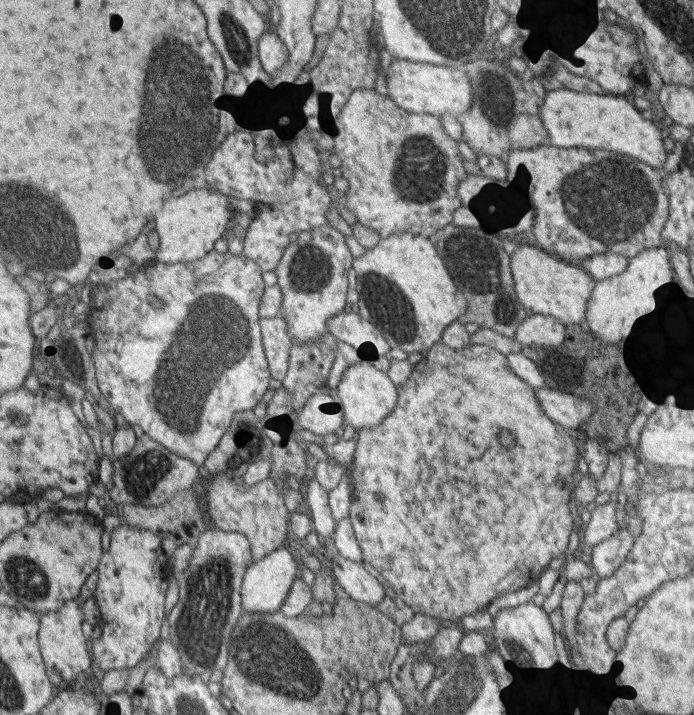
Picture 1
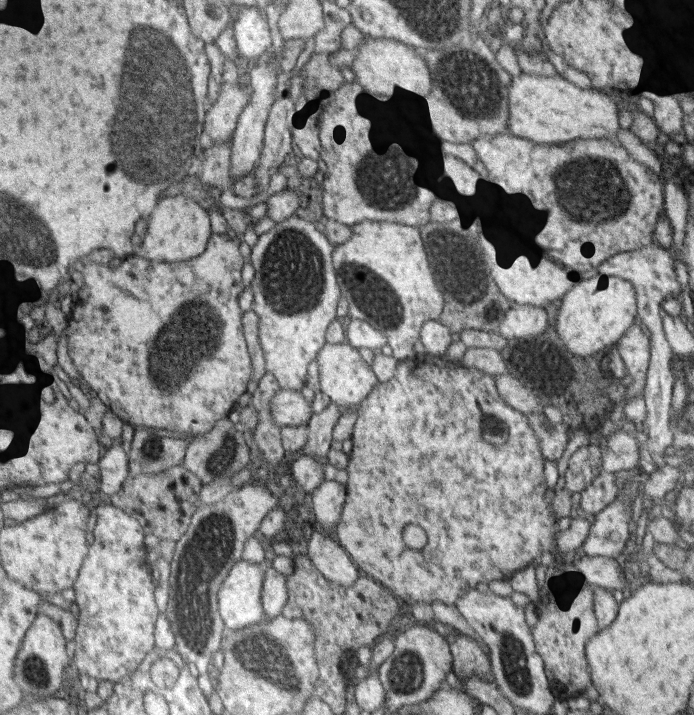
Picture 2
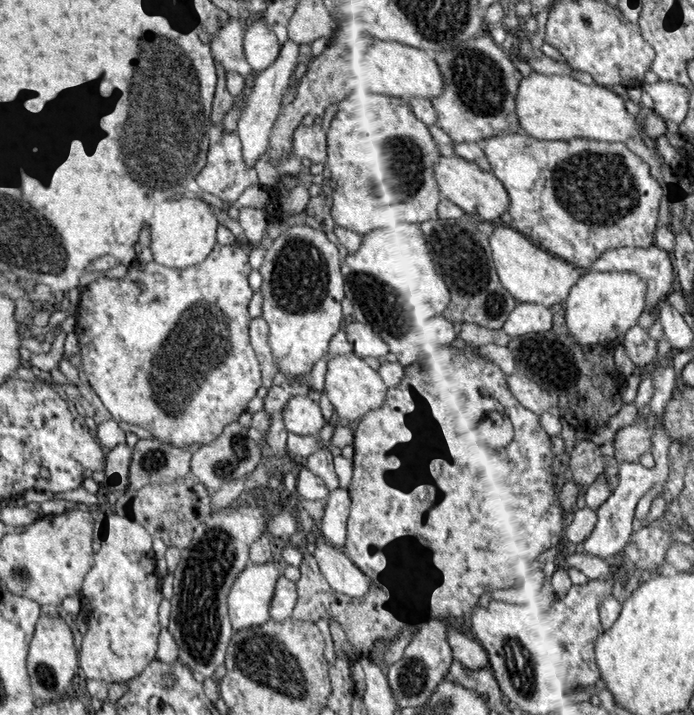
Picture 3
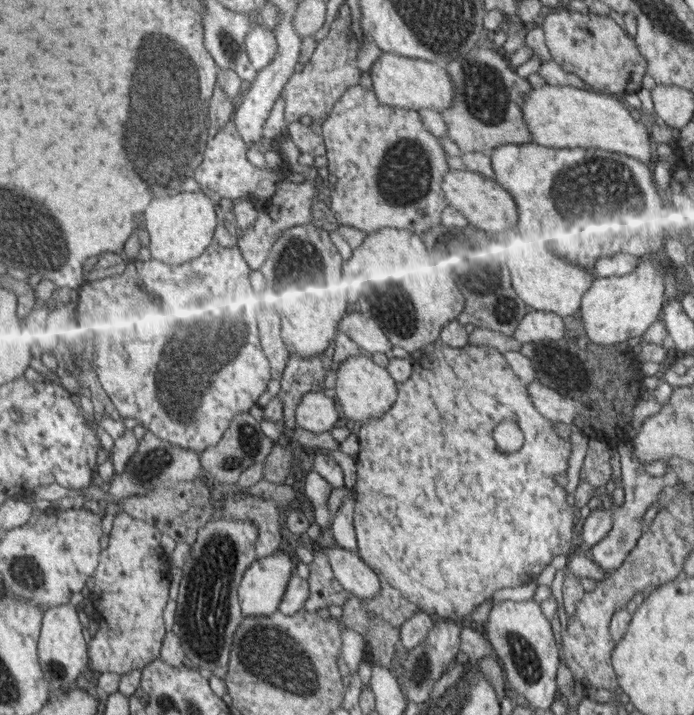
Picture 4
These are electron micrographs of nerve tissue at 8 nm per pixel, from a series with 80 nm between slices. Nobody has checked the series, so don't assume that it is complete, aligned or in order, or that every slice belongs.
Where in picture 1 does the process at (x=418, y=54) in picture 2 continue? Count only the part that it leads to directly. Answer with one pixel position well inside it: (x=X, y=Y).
(x=416, y=88)

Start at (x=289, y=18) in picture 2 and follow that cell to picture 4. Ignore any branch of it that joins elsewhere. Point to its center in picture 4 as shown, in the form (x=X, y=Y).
(x=309, y=18)

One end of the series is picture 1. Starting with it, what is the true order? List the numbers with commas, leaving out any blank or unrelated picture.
1, 4, 3, 2

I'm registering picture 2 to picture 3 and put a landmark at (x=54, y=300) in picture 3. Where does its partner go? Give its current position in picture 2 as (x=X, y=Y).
(x=53, y=295)

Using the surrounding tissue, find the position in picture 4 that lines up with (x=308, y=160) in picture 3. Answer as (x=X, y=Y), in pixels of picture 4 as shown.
(x=301, y=156)

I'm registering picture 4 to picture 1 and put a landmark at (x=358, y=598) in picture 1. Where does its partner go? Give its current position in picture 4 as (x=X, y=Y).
(x=363, y=597)

